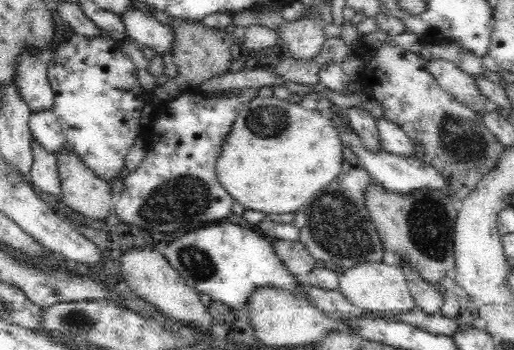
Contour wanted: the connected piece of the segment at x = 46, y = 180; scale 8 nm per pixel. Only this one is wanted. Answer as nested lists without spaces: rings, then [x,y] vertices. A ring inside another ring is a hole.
[[[35,139],[31,141],[33,149],[33,165],[31,175],[27,177],[33,189],[39,189],[49,195],[61,195],[61,181],[59,181],[59,169],[57,169],[57,155],[45,151]]]

